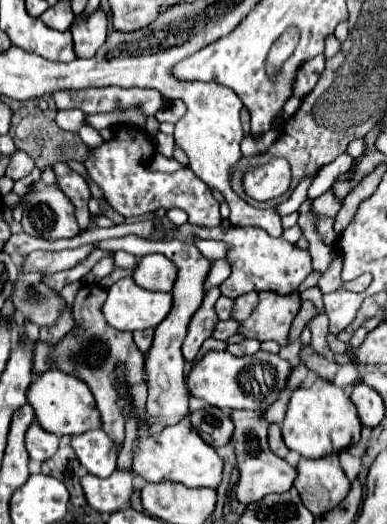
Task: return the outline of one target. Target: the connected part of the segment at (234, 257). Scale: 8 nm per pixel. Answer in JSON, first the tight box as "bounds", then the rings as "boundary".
{"bounds":[175,224,313,298],"boundary":[[[183,224],[177,228],[175,238],[183,242],[193,242],[194,238],[211,238],[225,242],[229,246],[227,250],[227,262],[231,266],[231,276],[219,286],[223,296],[237,298],[247,292],[261,292],[261,290],[273,290],[279,294],[289,294],[299,288],[299,284],[313,272],[311,266],[311,254],[307,250],[299,250],[297,246],[289,244],[283,238],[273,238],[261,228],[235,228],[229,230],[223,228],[195,228],[191,224]]]}

